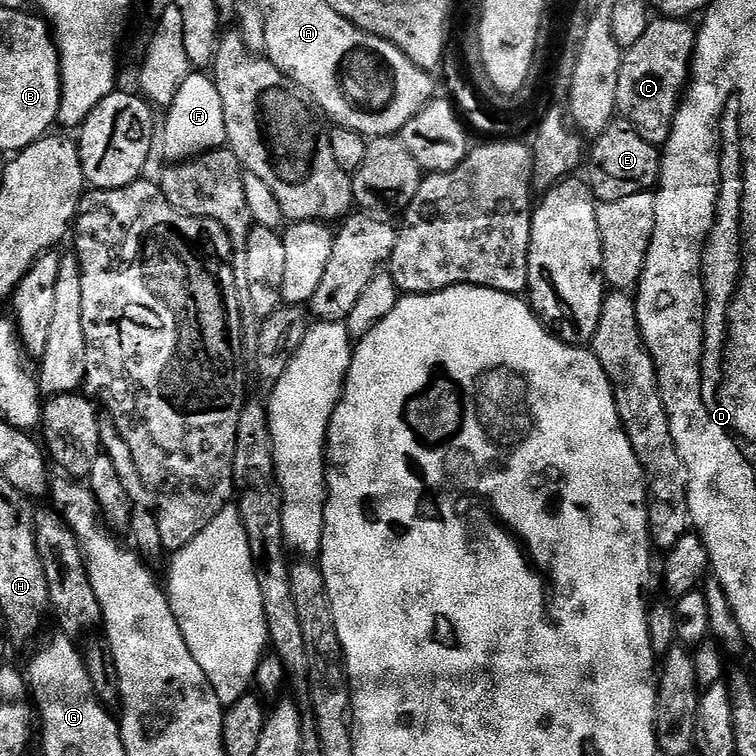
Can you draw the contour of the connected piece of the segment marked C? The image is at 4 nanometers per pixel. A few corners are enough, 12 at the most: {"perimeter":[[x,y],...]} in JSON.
{"perimeter":[[656,18],[623,53],[617,113],[662,146],[697,29]]}

